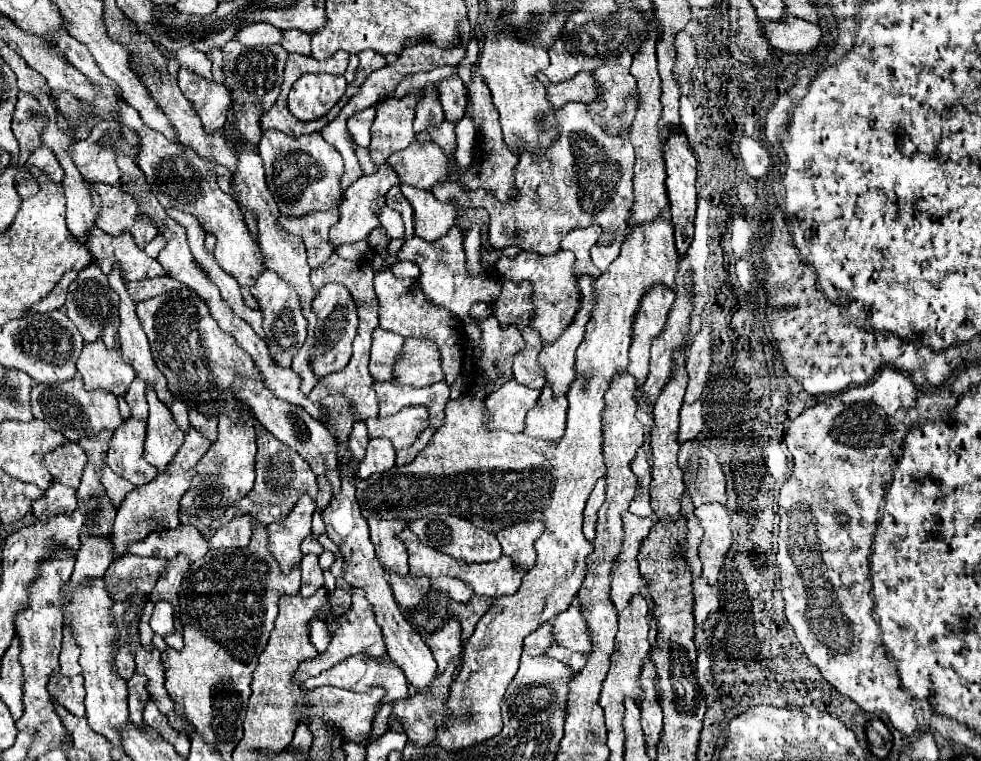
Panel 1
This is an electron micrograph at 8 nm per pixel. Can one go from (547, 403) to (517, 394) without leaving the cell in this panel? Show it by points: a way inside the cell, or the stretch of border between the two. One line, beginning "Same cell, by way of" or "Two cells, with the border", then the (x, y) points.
Two cells, with the border (523, 433), (523, 431), (526, 429), (526, 416), (529, 414), (529, 411), (533, 411), (534, 406), (537, 406), (537, 401), (540, 397), (541, 390)

